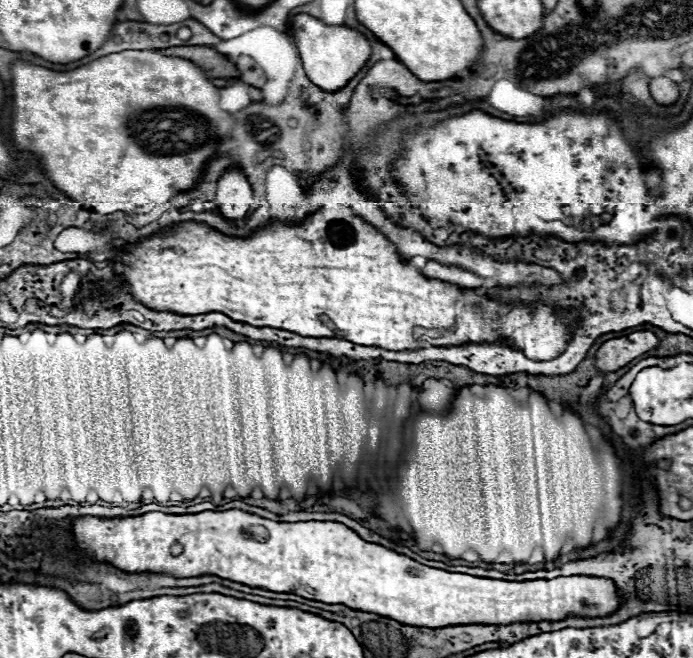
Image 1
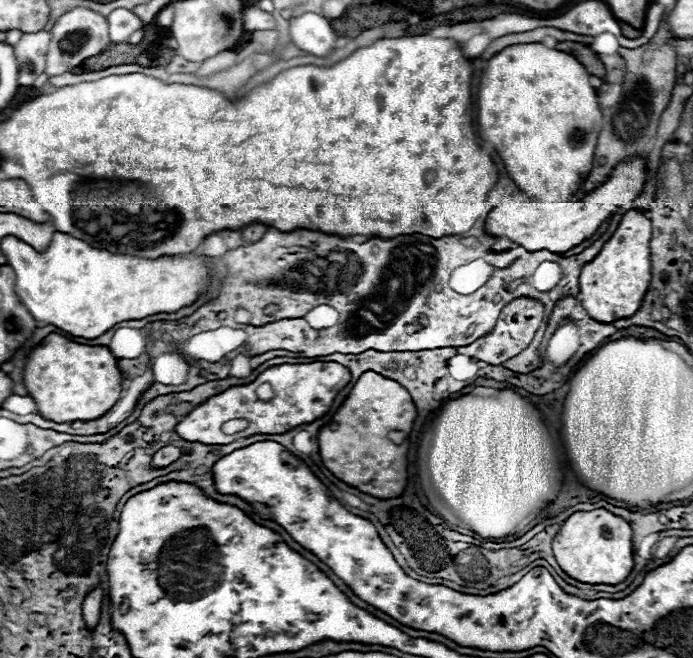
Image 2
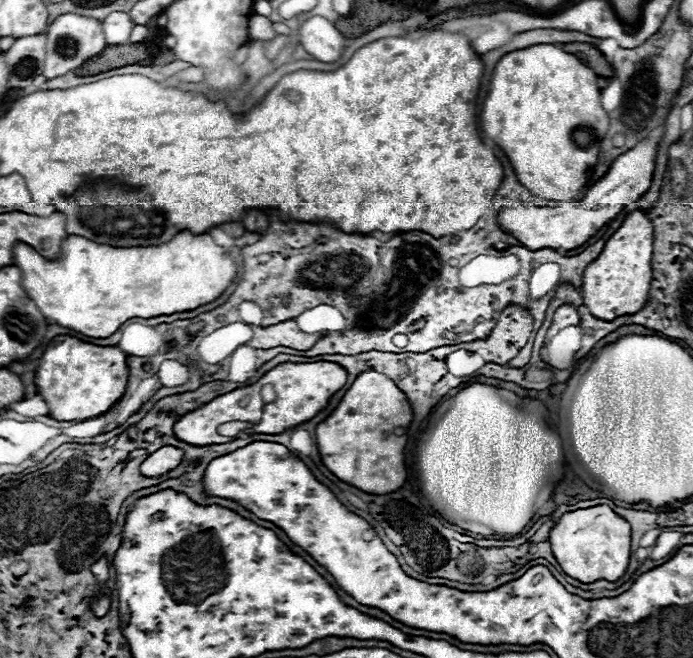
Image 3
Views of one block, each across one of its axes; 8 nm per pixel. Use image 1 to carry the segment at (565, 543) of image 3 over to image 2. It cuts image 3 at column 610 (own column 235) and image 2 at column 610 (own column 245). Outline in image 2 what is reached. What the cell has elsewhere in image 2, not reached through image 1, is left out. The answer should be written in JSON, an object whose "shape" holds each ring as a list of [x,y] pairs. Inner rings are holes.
{"shape":[[[606,508],[568,516],[552,540],[552,550],[560,568],[584,584],[618,584],[634,566],[632,528],[624,518]]]}

